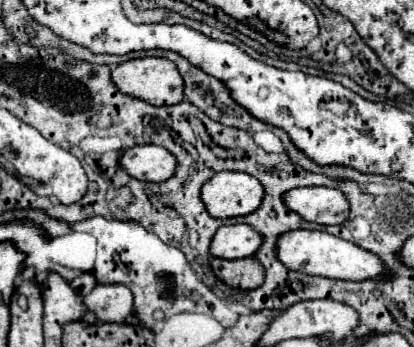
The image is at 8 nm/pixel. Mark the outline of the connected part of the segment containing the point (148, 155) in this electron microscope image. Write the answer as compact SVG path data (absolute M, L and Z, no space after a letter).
M156 144L128 148L118 164L126 174L142 182L164 182L176 170L176 158Z

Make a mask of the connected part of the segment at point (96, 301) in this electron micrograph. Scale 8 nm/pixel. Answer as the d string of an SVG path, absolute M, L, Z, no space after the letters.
M96 284L94 290L82 298L82 302L102 324L120 324L132 312L132 292L120 284Z

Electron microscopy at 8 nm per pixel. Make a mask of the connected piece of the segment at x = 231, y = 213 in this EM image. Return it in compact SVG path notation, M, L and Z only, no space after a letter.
M218 172L200 192L202 204L214 218L236 218L252 214L264 196L262 184L244 172Z

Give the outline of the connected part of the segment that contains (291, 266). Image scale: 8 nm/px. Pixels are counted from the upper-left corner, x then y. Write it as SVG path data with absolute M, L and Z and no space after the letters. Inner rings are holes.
M290 230L280 234L276 242L276 256L288 270L312 276L326 276L338 280L368 280L380 278L384 274L384 266L380 264L378 256L372 256L372 252L364 252L362 248L356 248L356 244L320 230Z

